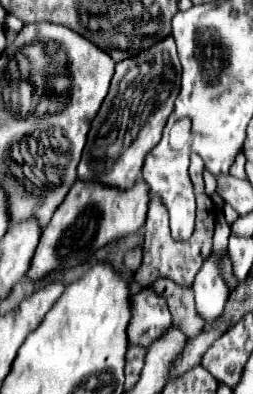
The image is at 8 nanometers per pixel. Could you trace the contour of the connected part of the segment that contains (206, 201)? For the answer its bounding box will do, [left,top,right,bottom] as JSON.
[135,155,215,287]

